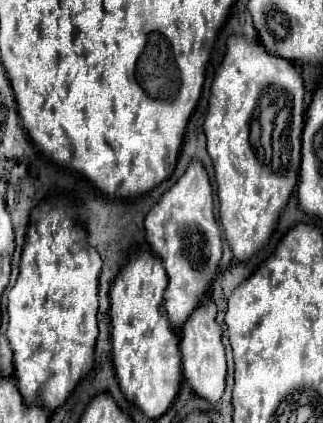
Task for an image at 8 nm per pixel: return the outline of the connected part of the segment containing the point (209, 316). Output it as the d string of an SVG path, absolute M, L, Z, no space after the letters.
M204 296L200 306L184 322L182 334L180 334L180 352L182 352L184 380L192 386L192 390L200 398L216 404L224 392L226 356L224 356L224 344L222 344L222 328L216 322L216 306L210 300L210 296Z

